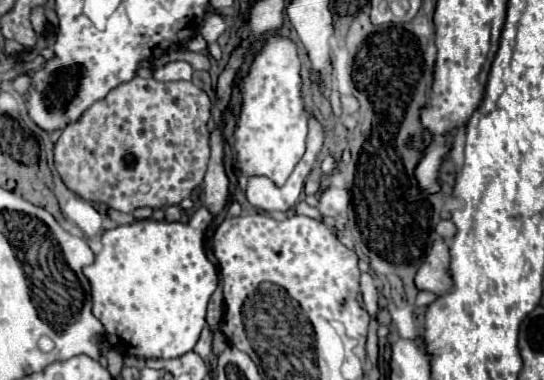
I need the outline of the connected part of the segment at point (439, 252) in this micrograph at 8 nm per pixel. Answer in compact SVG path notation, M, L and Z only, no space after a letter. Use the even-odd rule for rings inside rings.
M438 238L416 274L418 290L428 290L436 296L446 294L446 290L450 290L450 274L446 274L446 266L450 266L450 250L448 244Z

